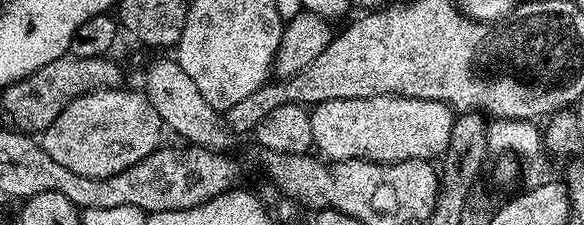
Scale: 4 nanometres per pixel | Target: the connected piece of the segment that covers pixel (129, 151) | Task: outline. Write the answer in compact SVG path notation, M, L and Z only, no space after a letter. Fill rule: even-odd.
M126 87L98 88L68 102L41 133L42 148L48 150L60 166L72 170L72 174L84 174L84 178L108 178L120 174L158 151L164 144L160 114L156 114L156 106L152 106L145 91L133 92Z

